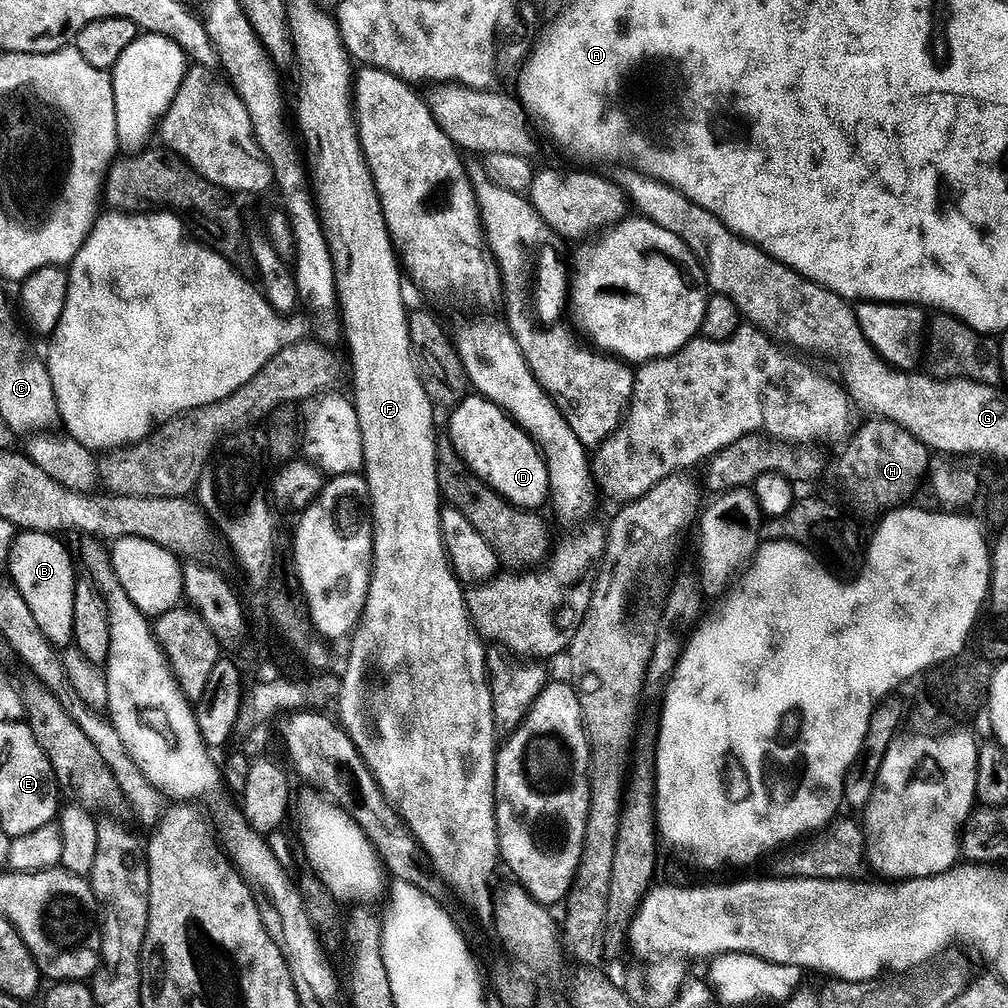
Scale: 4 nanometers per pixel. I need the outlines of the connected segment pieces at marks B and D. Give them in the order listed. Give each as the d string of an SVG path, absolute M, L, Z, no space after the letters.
M21 531L13 542L6 567L11 583L21 592L30 611L34 613L41 632L57 649L73 643L75 630L76 568L66 545L51 532Z
M479 394L471 395L465 395L450 412L456 440L464 449L464 456L468 456L464 464L475 464L479 472L491 477L491 485L501 486L503 499L517 509L540 510L536 508L543 506L550 493L548 464L536 441L494 402Z

